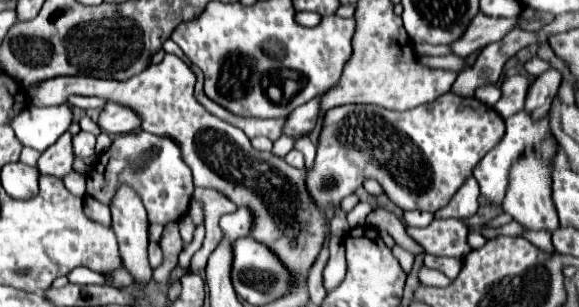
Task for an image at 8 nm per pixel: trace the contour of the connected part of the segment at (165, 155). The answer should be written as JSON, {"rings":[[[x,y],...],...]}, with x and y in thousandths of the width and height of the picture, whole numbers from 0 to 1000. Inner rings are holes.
{"rings":[[[237,423],[226,436],[209,436],[195,456],[195,482],[181,495],[168,521],[168,560],[161,567],[161,541],[147,560],[150,580],[150,632],[171,651],[181,671],[192,671],[199,612],[206,599],[226,606],[244,645],[257,730],[292,730],[313,717],[326,684],[326,651],[333,638],[333,586],[330,554],[313,515],[309,476],[285,443],[268,443],[250,423]]]}

